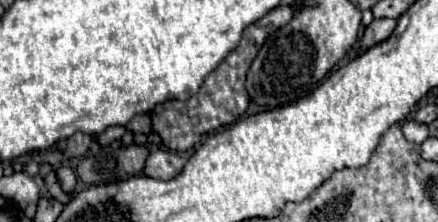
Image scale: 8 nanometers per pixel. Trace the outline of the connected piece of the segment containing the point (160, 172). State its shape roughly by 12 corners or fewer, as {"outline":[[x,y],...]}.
{"outline":[[166,150],[148,156],[144,174],[170,180],[184,160]]}

